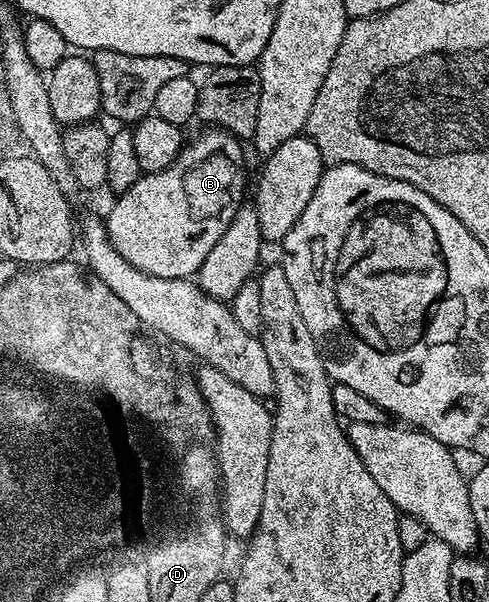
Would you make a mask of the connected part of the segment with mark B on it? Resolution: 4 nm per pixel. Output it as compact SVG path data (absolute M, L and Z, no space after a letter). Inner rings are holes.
M209 127L204 131L206 133L199 134L190 145L189 142L182 144L180 151L177 152L176 159L166 169L158 173L144 174L137 180L135 187L131 187L126 193L120 194L114 200L117 202L109 209L109 217L106 216L104 218L105 229L109 232L109 239L115 247L115 251L119 251L119 255L131 267L135 267L147 275L155 275L163 279L192 278L199 271L203 259L207 259L207 254L211 251L211 247L215 247L215 243L219 243L219 235L223 235L223 231L227 231L227 227L231 225L231 219L235 219L237 212L243 208L244 201L241 200L245 197L245 153L241 150L242 142L225 129Z

